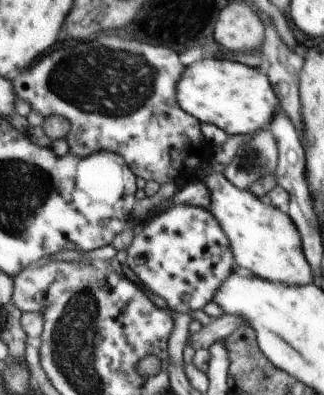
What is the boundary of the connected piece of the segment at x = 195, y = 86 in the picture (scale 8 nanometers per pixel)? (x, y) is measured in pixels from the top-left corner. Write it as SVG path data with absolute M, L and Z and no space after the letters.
M203 58L185 67L176 84L176 100L183 111L219 127L231 137L265 130L277 109L277 99L265 75L253 67L215 58Z

